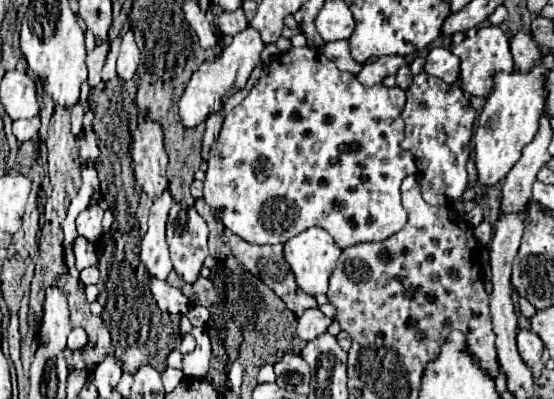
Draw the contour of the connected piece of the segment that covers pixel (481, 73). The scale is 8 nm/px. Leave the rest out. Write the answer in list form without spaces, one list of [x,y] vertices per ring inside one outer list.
[[[494,25],[480,27],[474,37],[466,37],[462,43],[454,45],[452,53],[458,55],[460,61],[462,61],[458,85],[468,95],[488,97],[490,91],[492,91],[492,87],[494,87],[494,81],[492,81],[494,75],[500,73],[500,71],[504,71],[504,73],[514,71],[514,59],[512,59],[512,53],[510,53],[508,37],[506,37],[506,33],[500,27],[494,27]]]

